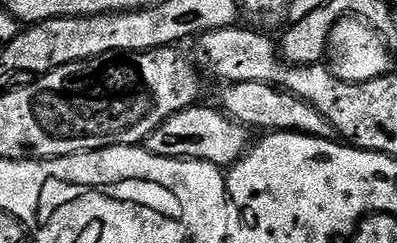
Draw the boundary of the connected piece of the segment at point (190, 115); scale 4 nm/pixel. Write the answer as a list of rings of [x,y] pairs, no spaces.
[[[197,103],[190,109],[178,111],[148,137],[148,152],[156,157],[179,157],[185,161],[205,161],[221,167],[235,165],[249,148],[249,130],[239,121],[233,121],[227,113],[216,109],[207,109],[204,103]]]

